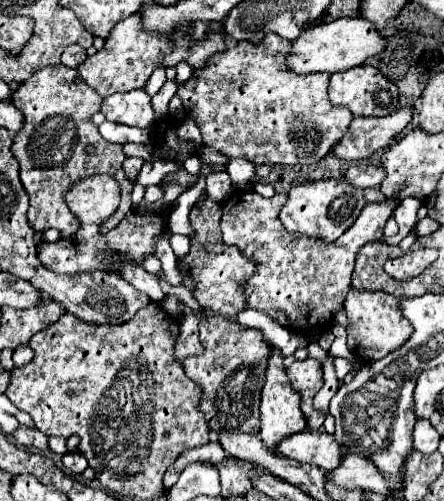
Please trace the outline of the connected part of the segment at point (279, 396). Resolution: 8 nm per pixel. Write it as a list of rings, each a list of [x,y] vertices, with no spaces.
[[[269,346],[271,356],[269,356],[269,368],[265,370],[265,384],[261,390],[261,438],[265,446],[275,452],[277,444],[295,432],[301,432],[305,428],[305,416],[299,408],[299,394],[291,388],[289,380],[285,378],[285,366],[283,366],[283,356],[277,350],[277,346]]]

